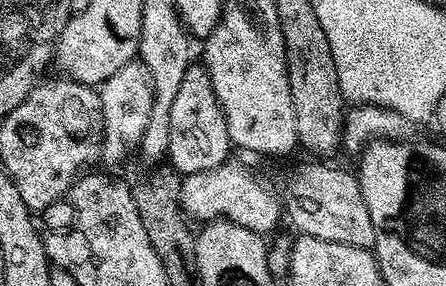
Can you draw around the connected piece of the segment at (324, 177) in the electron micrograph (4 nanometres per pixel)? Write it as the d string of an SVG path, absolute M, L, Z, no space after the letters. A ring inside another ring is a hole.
M301 165L285 181L283 213L298 230L298 234L343 243L360 249L373 249L375 223L367 212L367 203L359 191L359 183L352 172L332 169L329 165Z

